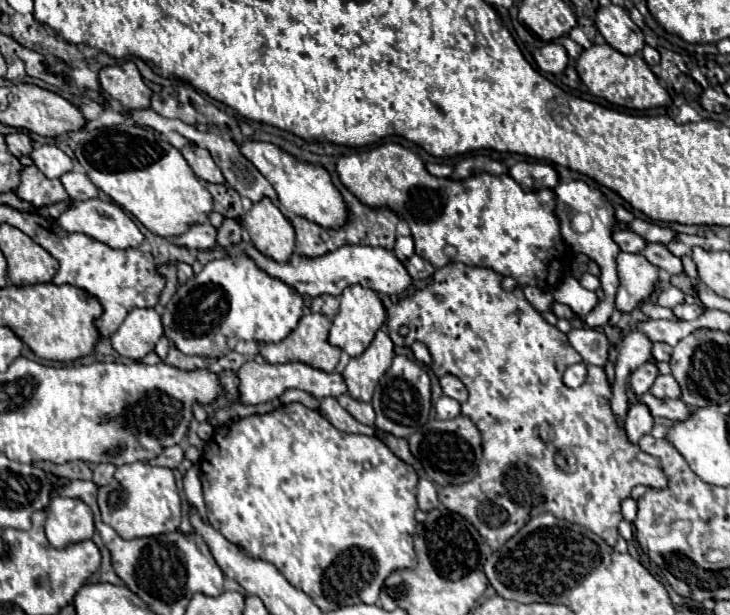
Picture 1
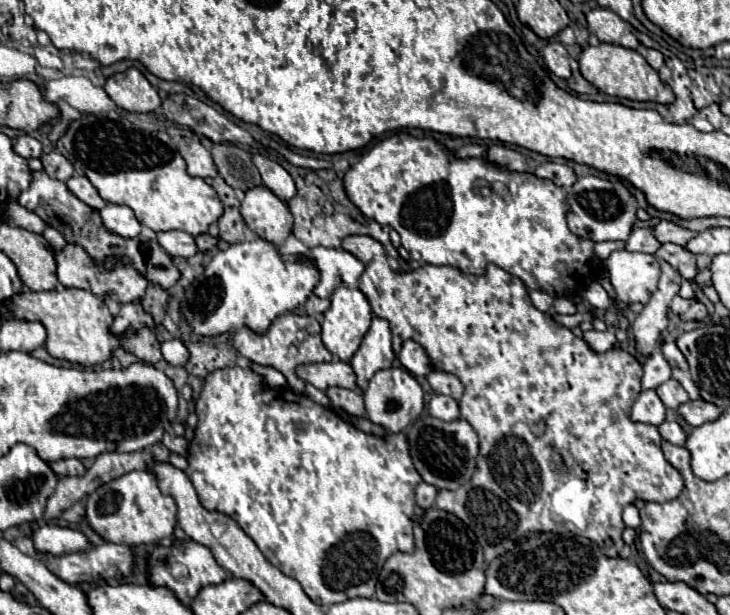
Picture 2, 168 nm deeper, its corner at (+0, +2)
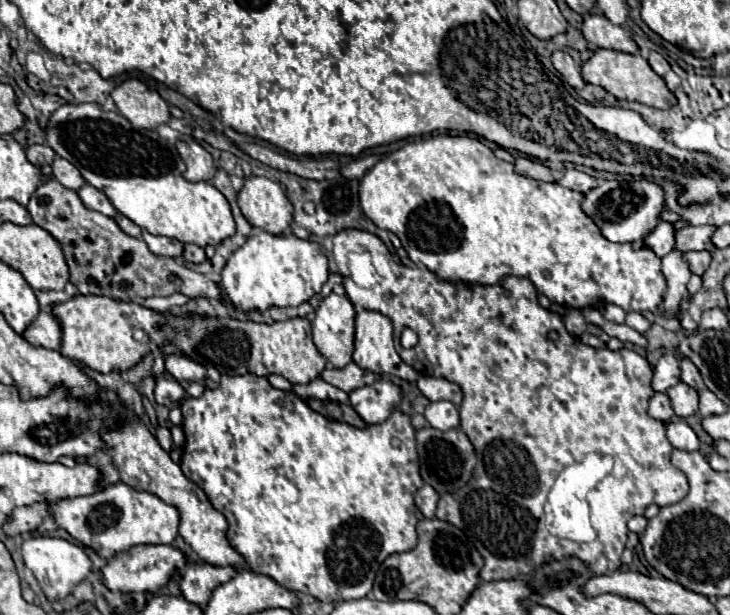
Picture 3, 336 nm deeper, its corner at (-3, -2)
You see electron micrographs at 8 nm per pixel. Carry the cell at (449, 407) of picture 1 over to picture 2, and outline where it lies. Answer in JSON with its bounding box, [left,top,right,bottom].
[429,394,459,420]

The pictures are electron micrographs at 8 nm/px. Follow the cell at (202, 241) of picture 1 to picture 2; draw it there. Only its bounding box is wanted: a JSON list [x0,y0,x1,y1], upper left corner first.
[157,230,197,258]

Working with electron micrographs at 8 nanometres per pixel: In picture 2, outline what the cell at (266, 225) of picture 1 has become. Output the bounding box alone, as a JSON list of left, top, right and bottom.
[241,186,293,246]

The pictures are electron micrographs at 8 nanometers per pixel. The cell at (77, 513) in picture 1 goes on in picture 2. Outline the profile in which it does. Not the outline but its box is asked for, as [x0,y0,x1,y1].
[33,526,89,556]

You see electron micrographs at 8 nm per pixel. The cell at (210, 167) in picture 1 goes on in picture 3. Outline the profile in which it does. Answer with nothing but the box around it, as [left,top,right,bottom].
[176,142,216,182]

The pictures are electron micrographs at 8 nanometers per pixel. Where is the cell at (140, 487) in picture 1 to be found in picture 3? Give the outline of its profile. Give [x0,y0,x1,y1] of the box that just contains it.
[50,482,180,558]

